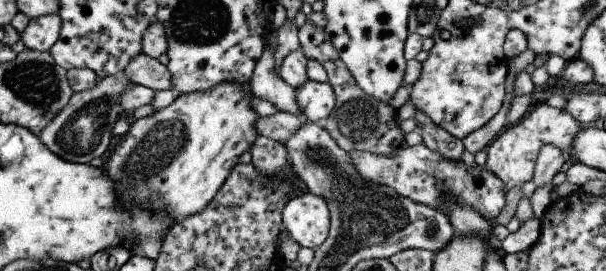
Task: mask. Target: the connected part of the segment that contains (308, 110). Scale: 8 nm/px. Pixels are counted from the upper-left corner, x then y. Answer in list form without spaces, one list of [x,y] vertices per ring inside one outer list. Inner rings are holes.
[[[307,78],[303,85],[295,89],[298,106],[307,121],[327,119],[331,112],[336,111],[336,95],[328,81],[316,82]]]

